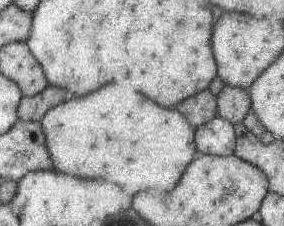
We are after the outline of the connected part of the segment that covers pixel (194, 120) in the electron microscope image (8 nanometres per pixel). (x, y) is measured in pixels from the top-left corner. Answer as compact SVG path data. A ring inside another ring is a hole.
M205 88L203 91L187 97L185 101L177 103L177 111L187 119L191 127L196 128L217 116L216 105L216 96Z

